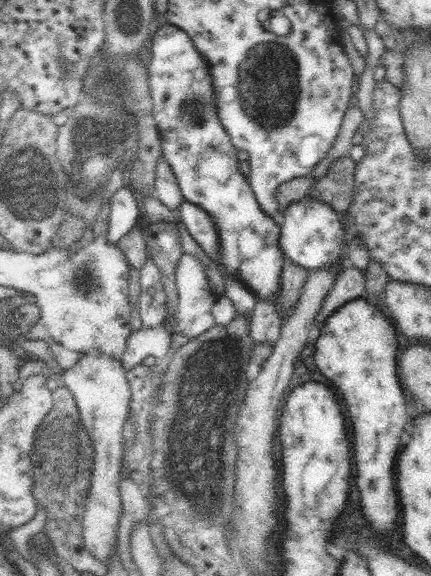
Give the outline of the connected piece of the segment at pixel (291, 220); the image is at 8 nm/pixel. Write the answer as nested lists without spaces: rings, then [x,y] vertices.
[[[307,197],[290,203],[281,213],[283,224],[280,227],[280,251],[294,264],[302,266],[308,272],[332,268],[346,270],[347,231],[340,221],[339,214],[326,202]]]

